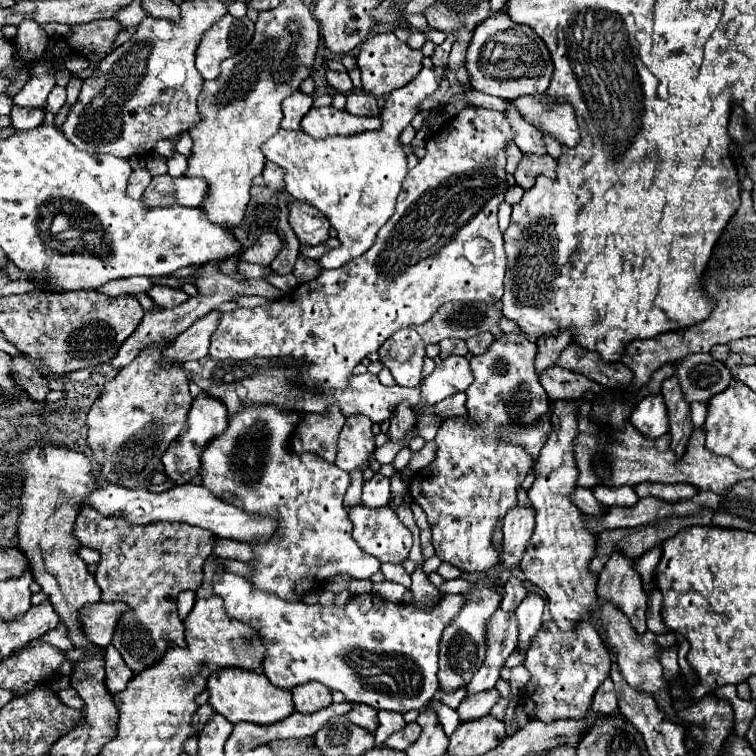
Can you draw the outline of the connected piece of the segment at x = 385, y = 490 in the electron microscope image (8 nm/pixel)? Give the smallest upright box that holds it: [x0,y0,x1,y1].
[361,475,391,509]

